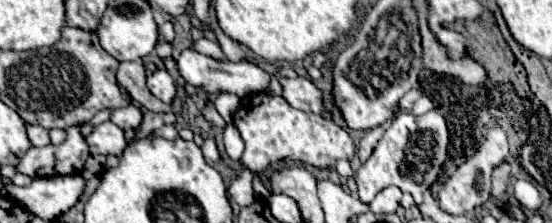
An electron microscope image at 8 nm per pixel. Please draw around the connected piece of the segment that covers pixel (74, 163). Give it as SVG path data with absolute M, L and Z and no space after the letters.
M80 127L68 129L68 137L62 145L32 147L18 163L18 173L28 177L48 177L48 175L74 175L84 169L90 155L86 139L80 135Z

